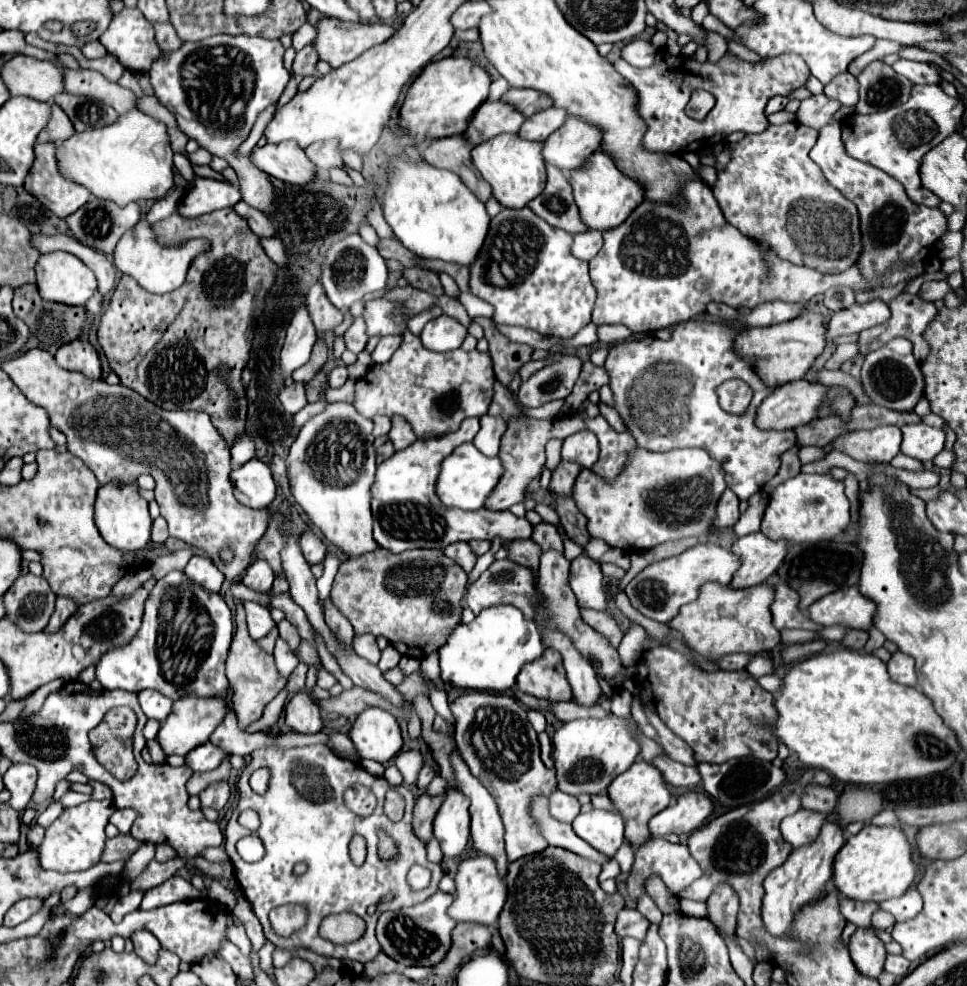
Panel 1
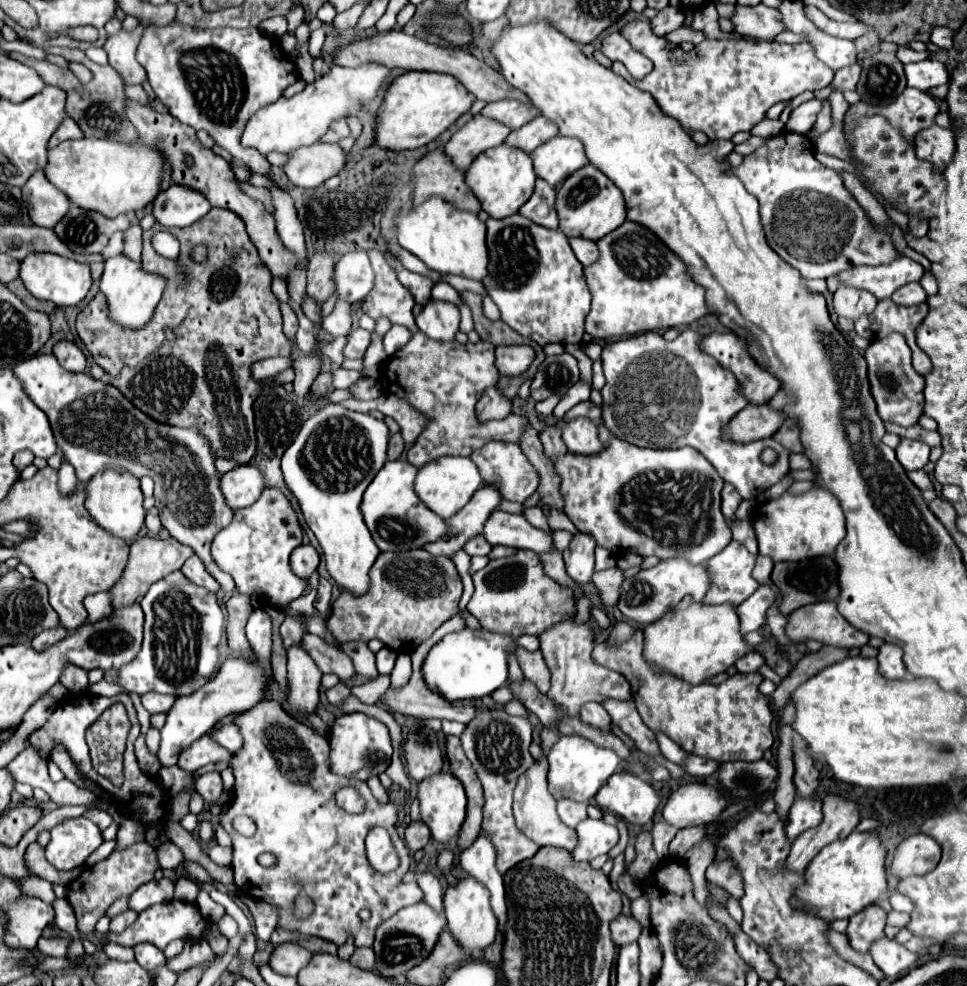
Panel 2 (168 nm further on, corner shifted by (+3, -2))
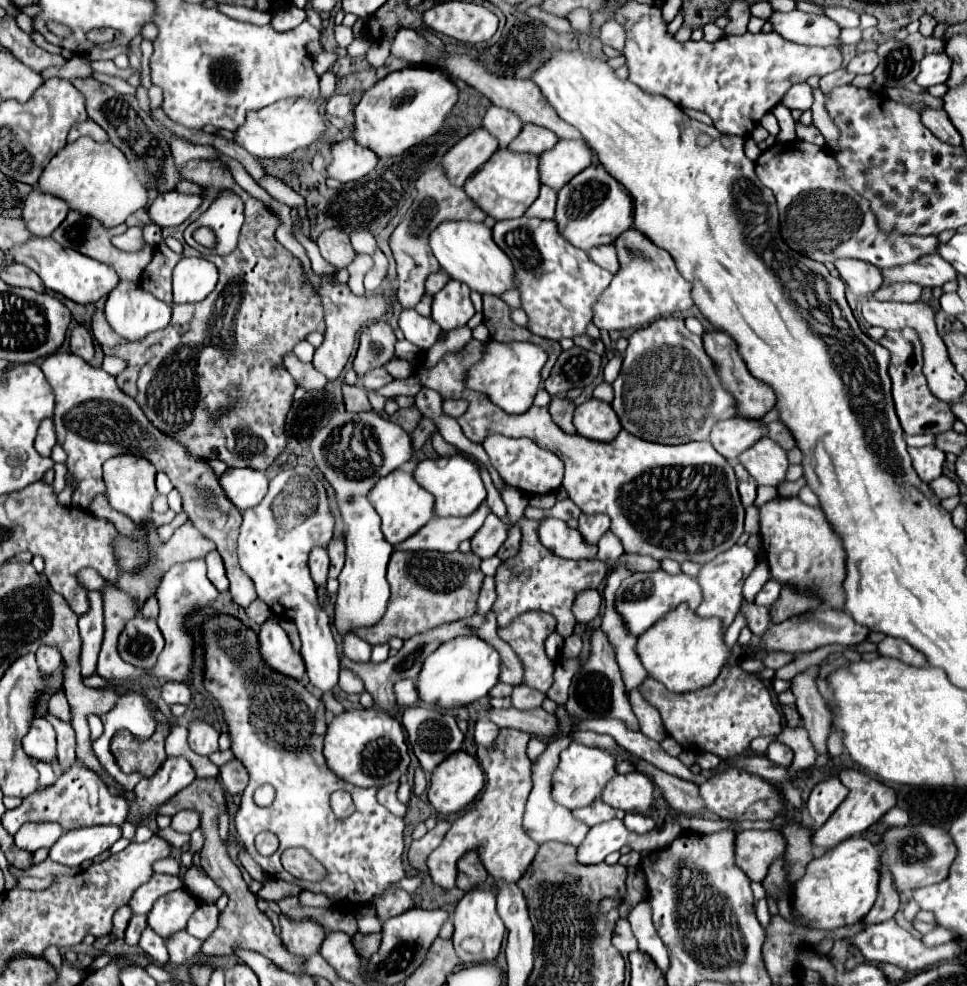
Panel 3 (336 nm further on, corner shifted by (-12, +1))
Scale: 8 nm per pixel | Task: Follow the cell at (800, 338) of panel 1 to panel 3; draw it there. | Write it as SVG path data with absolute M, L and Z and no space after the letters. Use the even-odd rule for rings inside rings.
M721 330L705 332L703 334L703 346L705 346L705 352L711 356L711 360L717 364L717 372L719 372L719 378L721 378L723 386L735 396L735 400L737 400L737 414L739 416L763 418L769 410L775 408L777 396L775 396L773 388L769 384L757 380L755 376L751 376L751 372L747 370L745 360L739 354L739 348L735 346L733 338L727 332L721 332Z

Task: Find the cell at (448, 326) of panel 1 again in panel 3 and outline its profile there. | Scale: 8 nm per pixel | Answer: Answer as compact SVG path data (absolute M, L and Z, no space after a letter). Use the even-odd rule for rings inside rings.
M449 280L441 292L435 294L433 298L433 314L431 318L445 330L453 330L459 326L465 326L473 314L473 302L469 298L469 288L463 282Z

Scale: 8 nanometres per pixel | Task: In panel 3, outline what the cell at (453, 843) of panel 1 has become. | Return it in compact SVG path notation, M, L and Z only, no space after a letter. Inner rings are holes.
M459 750L443 760L439 768L435 768L427 794L431 806L439 814L449 816L465 810L477 798L483 786L485 776L479 762L475 756Z

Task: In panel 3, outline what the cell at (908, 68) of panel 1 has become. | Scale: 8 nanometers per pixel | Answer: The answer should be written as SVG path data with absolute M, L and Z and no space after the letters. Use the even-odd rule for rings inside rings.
M945 52L941 54L927 54L921 60L921 72L915 78L915 82L923 88L935 86L935 84L943 84L947 82L951 72L951 58L945 56Z

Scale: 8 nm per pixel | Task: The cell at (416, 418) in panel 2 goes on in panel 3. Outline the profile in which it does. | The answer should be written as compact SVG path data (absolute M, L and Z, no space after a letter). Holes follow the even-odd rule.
M445 400L443 402L443 414L445 416L459 418L465 410L467 410L467 402L465 400Z

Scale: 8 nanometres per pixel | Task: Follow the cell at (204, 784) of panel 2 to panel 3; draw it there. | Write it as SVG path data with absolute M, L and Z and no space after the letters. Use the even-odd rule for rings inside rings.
M231 760L219 768L219 782L225 792L241 794L247 786L247 770L239 760Z

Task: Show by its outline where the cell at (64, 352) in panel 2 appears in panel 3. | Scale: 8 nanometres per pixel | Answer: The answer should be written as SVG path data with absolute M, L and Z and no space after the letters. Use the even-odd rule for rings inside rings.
M77 326L77 328L71 332L69 346L71 346L71 352L73 352L75 356L83 358L85 362L91 362L91 358L93 358L93 354L95 354L95 348L93 348L91 334L87 332L85 326Z

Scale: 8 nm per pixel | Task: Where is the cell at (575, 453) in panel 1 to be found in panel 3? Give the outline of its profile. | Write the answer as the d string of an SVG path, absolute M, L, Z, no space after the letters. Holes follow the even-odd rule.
M595 398L575 408L573 424L579 436L597 442L611 442L621 432L621 424L613 408Z

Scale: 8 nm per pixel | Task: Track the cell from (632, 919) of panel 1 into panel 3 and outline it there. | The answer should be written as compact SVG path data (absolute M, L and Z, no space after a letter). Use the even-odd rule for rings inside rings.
M619 918L617 920L615 934L613 934L613 944L623 954L629 954L629 952L637 950L637 938L633 936L633 930L631 930L631 924L629 924L627 918Z

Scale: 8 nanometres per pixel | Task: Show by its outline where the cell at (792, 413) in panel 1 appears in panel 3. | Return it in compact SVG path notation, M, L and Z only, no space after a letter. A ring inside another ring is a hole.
M735 416L715 424L711 430L711 444L721 456L735 460L743 450L751 448L763 436L767 436L767 426L761 424L761 420Z

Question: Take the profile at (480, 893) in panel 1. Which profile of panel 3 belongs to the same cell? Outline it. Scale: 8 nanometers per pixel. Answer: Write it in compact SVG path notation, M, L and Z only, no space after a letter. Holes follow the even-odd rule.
M473 888L471 892L467 892L455 908L453 924L455 924L453 944L455 944L455 950L457 950L459 958L465 964L493 962L497 958L497 954L501 950L501 942L505 938L505 924L495 910L495 894L491 890Z

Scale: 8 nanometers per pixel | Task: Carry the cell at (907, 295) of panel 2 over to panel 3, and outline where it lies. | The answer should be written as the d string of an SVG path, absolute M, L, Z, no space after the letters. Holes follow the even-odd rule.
M903 282L903 284L893 284L889 288L881 288L875 296L879 300L897 300L897 302L917 302L923 294L923 286L913 284L913 282Z

